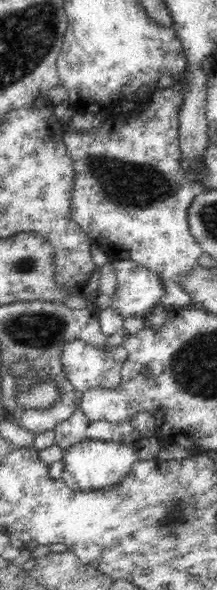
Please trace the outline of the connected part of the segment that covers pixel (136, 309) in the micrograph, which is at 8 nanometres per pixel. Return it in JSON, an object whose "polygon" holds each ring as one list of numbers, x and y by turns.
{"polygon":[[112,260,118,280,110,308,122,318,146,318,161,303,162,280,147,267,132,260]]}

